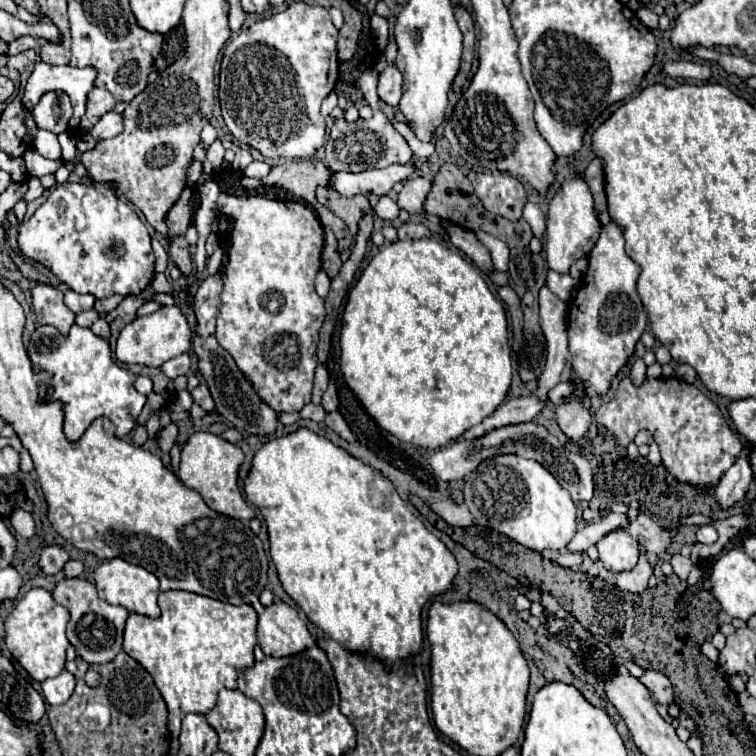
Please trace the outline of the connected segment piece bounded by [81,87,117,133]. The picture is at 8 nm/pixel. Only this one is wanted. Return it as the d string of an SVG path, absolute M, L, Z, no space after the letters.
M93 87L89 91L89 97L87 97L87 111L85 111L85 117L81 117L81 129L85 133L89 133L93 129L93 125L99 121L101 115L105 115L107 111L113 109L115 105L115 97L105 91L105 89L99 89L99 87Z

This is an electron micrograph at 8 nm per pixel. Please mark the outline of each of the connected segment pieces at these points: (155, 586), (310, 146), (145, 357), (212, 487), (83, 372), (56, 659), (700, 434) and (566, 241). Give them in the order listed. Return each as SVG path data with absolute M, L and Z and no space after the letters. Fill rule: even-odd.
M109 559L103 561L95 573L95 585L99 589L99 597L111 605L121 605L131 613L139 613L139 615L147 615L147 617L159 617L159 605L157 605L157 595L159 595L159 579L145 571L139 565L131 565L123 559Z
M295 1L279 13L271 13L271 15L255 21L251 27L243 29L235 39L231 39L229 45L223 49L223 61L221 61L221 71L219 71L219 103L221 103L221 115L225 119L225 125L229 127L233 137L239 143L259 149L265 159L279 159L279 157L281 159L309 159L309 157L313 157L315 151L325 141L325 119L319 113L319 107L321 107L321 101L333 91L333 87L337 83L337 75L339 75L339 59L337 59L335 43L337 43L337 29L331 23L327 9L323 9L319 5L307 5L303 1Z
M163 305L159 311L133 319L127 327L123 327L117 345L115 357L121 363L137 363L147 367L161 367L167 359L173 359L181 353L187 353L191 347L191 329L179 305Z
M197 431L181 447L181 483L197 491L213 511L241 521L249 521L255 517L255 513L237 487L237 471L241 461L243 451L235 443L229 443L213 433Z
M39 325L27 347L29 357L35 367L49 371L53 377L45 381L39 389L43 401L61 399L65 403L65 435L69 441L77 441L93 419L105 415L117 429L117 437L125 437L145 405L145 395L137 393L135 379L131 371L119 367L111 357L109 341L95 335L87 327L73 325L67 335L61 335L51 325Z
M31 589L11 611L5 621L5 645L21 667L39 683L49 677L57 677L65 669L65 651L69 641L65 637L65 625L69 611L53 601L53 595L45 589Z
M629 377L621 379L615 397L599 407L597 421L607 433L615 435L619 445L629 445L641 429L651 431L661 447L667 471L679 481L701 487L717 485L745 447L741 435L725 423L719 407L695 385L675 377L645 379L641 387L635 387Z
M575 177L563 183L561 191L553 197L547 213L547 239L545 239L545 253L549 269L557 273L569 273L569 267L579 259L587 257L601 233L601 223L593 209L593 195L583 183L583 177Z

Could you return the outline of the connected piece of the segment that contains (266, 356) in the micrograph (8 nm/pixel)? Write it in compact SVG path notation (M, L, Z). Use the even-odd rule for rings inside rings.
M221 191L217 207L219 211L227 211L235 221L223 273L225 287L217 317L217 341L231 353L237 367L269 407L277 413L301 411L311 401L319 329L325 321L325 303L313 287L315 275L321 271L321 249L325 239L323 225L317 213L299 201L277 201L259 195L237 197Z

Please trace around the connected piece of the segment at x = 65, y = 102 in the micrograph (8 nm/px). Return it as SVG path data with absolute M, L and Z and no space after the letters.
M61 91L45 93L39 99L39 103L33 107L35 123L41 129L47 129L47 131L51 131L55 135L67 131L71 115L73 115L73 107L71 107L69 95L61 93Z

